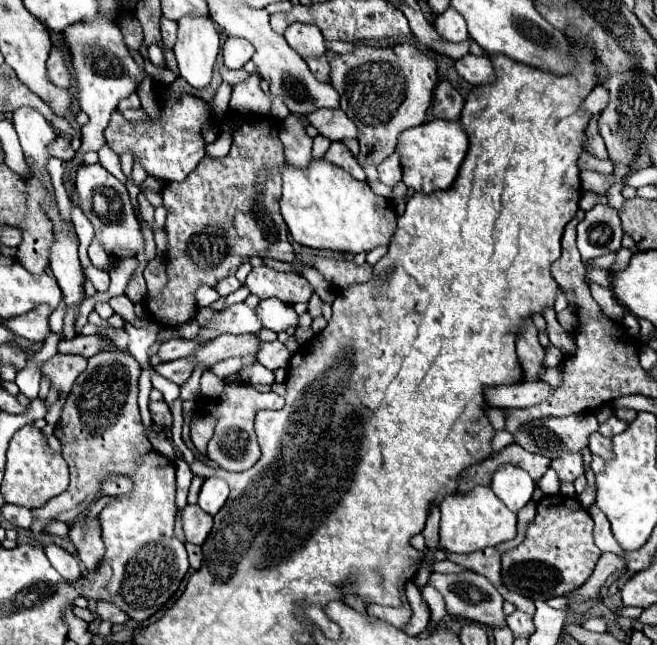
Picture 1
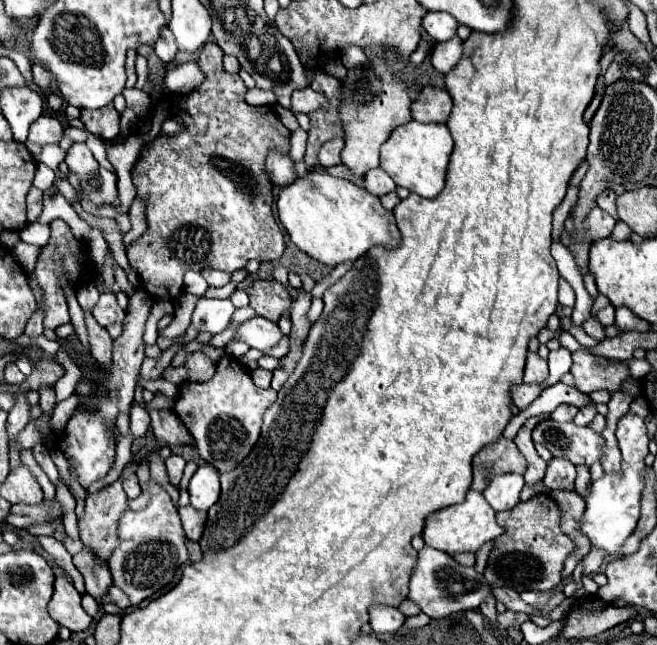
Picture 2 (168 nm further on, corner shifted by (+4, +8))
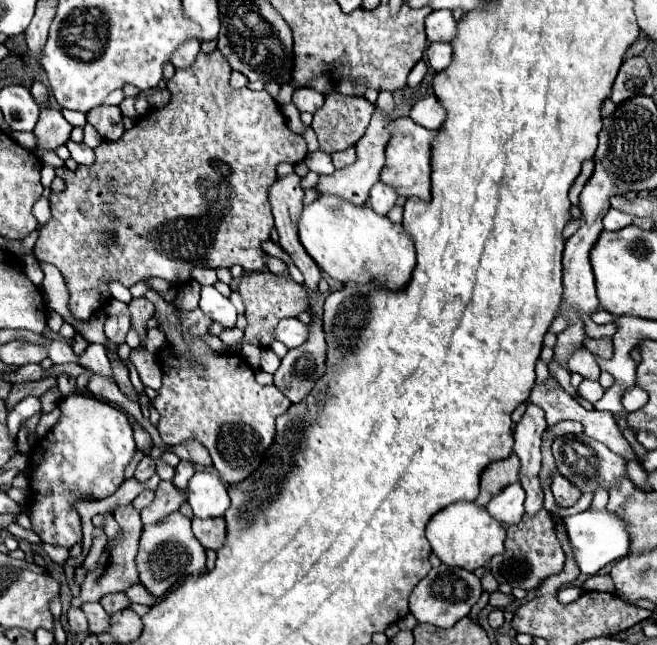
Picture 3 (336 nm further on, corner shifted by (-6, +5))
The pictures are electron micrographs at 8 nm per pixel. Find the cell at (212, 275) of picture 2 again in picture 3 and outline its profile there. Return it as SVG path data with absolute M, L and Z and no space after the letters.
M195 269L195 273L191 273L191 277L195 281L199 281L201 285L215 285L217 283L215 269Z

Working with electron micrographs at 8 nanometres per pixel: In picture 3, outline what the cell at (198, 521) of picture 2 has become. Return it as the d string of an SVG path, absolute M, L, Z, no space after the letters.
M193 517L193 533L205 549L215 549L217 551L223 545L225 519L223 517L215 517L215 519Z

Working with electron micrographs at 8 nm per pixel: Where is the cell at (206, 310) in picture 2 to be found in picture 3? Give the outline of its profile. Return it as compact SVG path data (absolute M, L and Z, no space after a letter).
M207 285L201 289L201 301L199 301L201 311L211 317L213 321L221 323L225 329L235 327L237 323L237 309L233 307L233 303L223 297L215 287Z

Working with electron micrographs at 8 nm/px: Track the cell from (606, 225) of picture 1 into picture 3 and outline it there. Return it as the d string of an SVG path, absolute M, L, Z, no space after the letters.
M609 209L607 215L603 217L603 227L607 231L619 231L619 229L625 229L627 225L633 223L633 217L627 215L627 213L621 213L621 211L615 211L615 209Z

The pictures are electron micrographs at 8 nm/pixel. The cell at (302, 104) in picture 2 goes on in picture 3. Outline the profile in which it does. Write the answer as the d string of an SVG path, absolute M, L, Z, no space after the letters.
M301 87L293 93L293 103L297 105L299 111L307 111L307 113L315 113L321 105L323 105L325 97L309 87Z

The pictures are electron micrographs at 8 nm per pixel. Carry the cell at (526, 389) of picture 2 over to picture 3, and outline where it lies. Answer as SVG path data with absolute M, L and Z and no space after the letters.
M529 403L525 415L515 427L515 447L513 453L521 459L521 485L527 489L525 511L537 513L543 507L543 489L539 485L539 467L541 467L541 433L547 429L545 413L539 405Z

